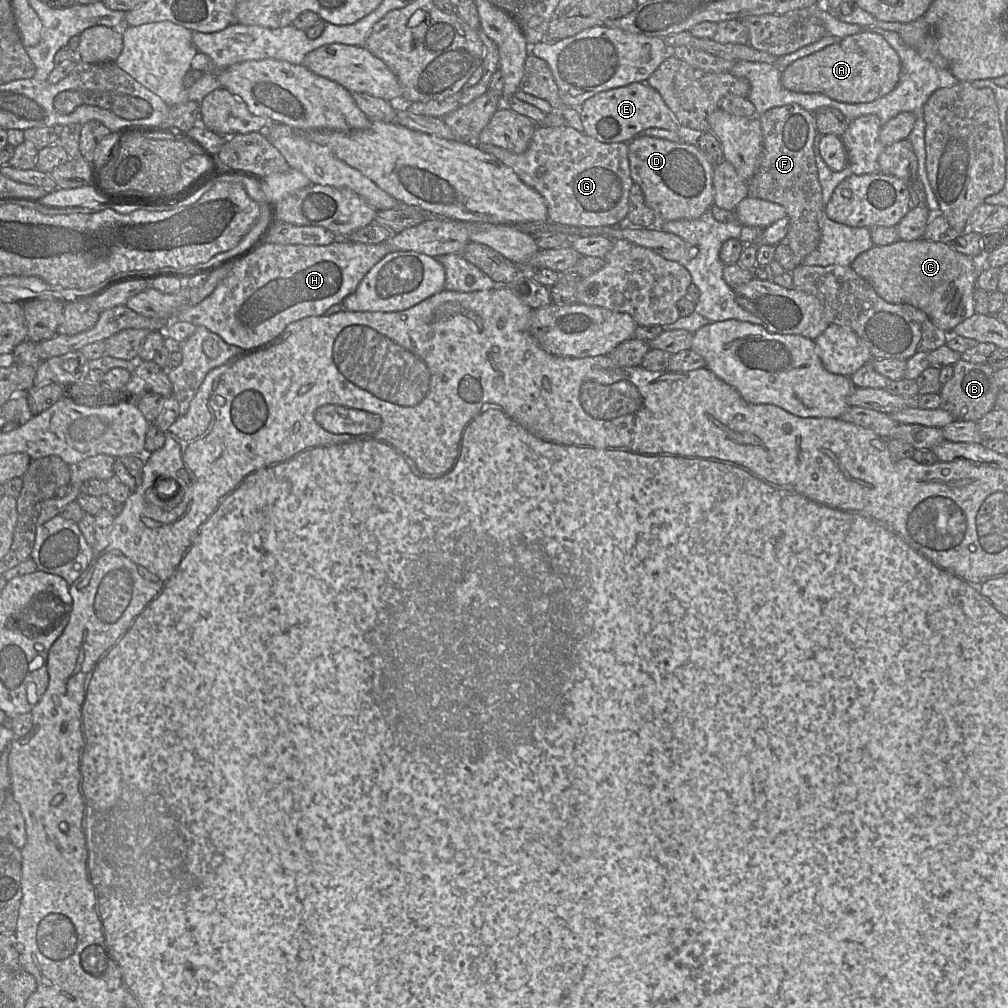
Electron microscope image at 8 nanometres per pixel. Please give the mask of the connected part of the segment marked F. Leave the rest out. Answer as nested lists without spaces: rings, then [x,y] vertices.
[[[787,104],[784,106],[774,107],[767,110],[765,113],[758,117],[761,131],[762,131],[762,151],[757,163],[756,170],[753,176],[747,181],[748,184],[748,191],[749,196],[766,200],[775,204],[778,204],[784,207],[787,217],[789,219],[788,223],[788,231],[784,238],[784,243],[789,247],[793,255],[794,265],[798,266],[802,264],[804,258],[809,255],[812,251],[816,249],[820,241],[820,229],[818,225],[819,216],[824,211],[824,206],[822,203],[822,193],[821,193],[821,186],[818,180],[817,168],[815,164],[815,157],[814,157],[814,138],[817,135],[817,130],[815,127],[815,119],[813,113],[809,112],[808,110],[802,108],[798,104]]]

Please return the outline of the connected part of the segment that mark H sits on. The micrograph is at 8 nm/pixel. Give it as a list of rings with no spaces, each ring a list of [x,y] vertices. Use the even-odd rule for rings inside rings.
[[[338,239],[325,246],[268,242],[243,260],[231,265],[227,276],[208,297],[197,305],[188,306],[190,288],[183,285],[178,292],[173,294],[164,294],[149,286],[141,293],[131,297],[125,306],[138,314],[153,319],[181,320],[195,326],[205,326],[228,344],[238,346],[242,350],[250,350],[275,339],[289,324],[309,316],[322,316],[332,305],[342,303],[349,294],[357,289],[368,271],[389,252],[391,249],[387,242],[365,244]]]

